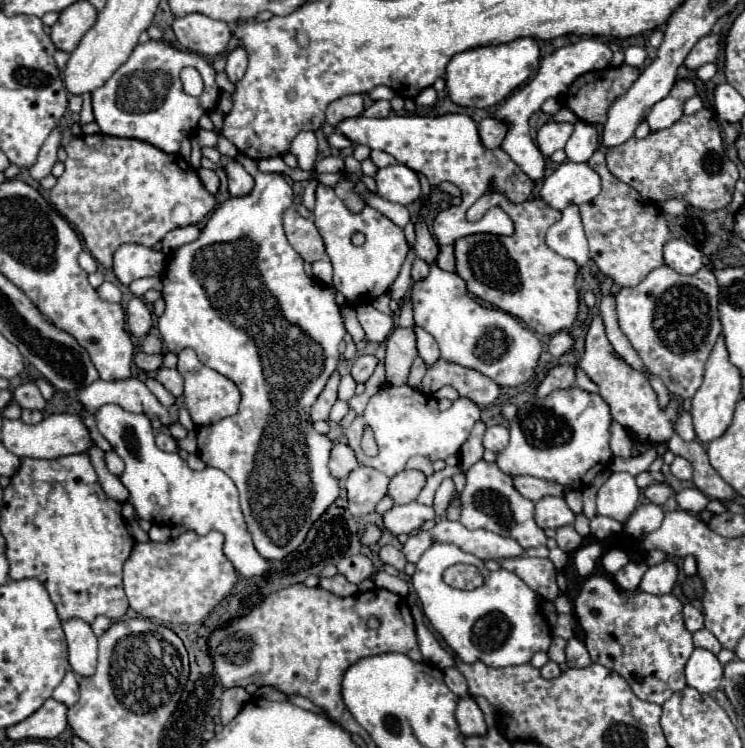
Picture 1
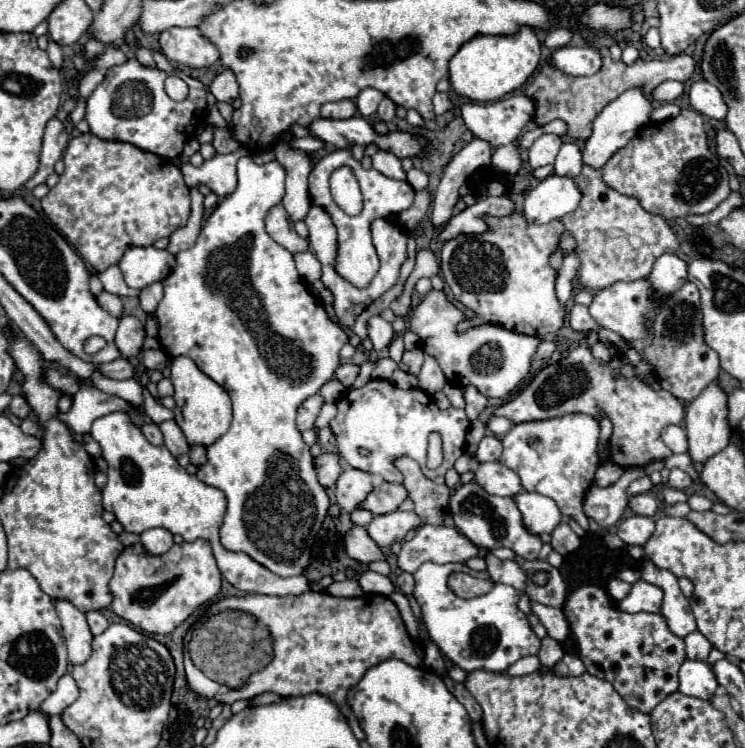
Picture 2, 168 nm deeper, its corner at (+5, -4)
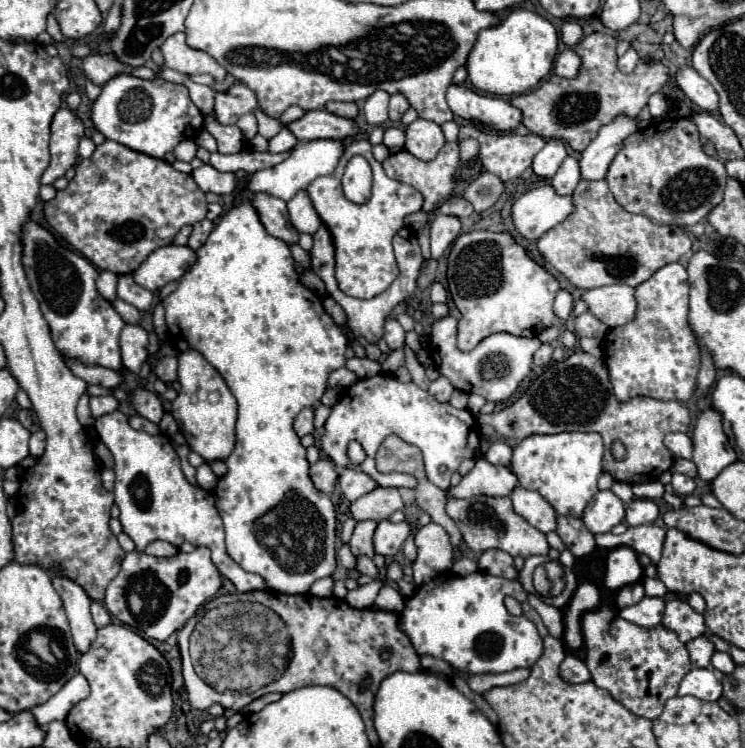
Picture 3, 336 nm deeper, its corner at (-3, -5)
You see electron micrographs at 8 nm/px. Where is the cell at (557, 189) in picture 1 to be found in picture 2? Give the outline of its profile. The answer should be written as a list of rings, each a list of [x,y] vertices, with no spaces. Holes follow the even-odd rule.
[[[553,173],[527,191],[523,201],[523,215],[531,225],[545,225],[577,209],[579,201],[581,193],[573,179],[557,177]]]

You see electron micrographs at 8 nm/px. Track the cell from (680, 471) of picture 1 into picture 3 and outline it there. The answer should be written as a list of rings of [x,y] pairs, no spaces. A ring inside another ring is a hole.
[[[673,474],[673,480],[671,480],[671,486],[673,486],[673,490],[675,490],[675,494],[679,494],[679,496],[689,496],[689,494],[693,494],[693,490],[695,490],[695,480],[693,478],[689,478],[689,476],[685,476],[685,474]]]

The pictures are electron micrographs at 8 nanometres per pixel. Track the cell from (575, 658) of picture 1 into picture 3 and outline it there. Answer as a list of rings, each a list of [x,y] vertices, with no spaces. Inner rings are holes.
[[[567,656],[561,662],[559,672],[561,672],[561,678],[565,682],[571,682],[571,684],[579,684],[579,682],[589,682],[591,680],[591,674],[589,674],[589,668],[585,666],[585,662],[575,658],[575,656]]]

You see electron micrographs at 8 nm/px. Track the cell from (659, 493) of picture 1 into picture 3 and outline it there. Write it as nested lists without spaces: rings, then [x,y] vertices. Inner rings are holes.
[[[633,498],[633,502],[627,504],[627,524],[629,526],[641,526],[649,524],[659,516],[659,506],[653,500],[647,498]]]

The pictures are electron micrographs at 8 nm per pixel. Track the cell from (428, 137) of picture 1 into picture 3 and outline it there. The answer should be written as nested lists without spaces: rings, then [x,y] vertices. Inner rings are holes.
[[[311,110],[301,120],[289,124],[289,130],[297,136],[297,140],[345,140],[359,134],[359,126],[327,110]]]

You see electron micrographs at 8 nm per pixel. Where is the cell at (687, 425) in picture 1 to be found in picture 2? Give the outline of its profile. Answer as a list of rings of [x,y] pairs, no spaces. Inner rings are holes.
[[[679,425],[665,427],[661,433],[661,439],[673,453],[685,453],[687,451],[687,435],[685,435],[685,429]]]

